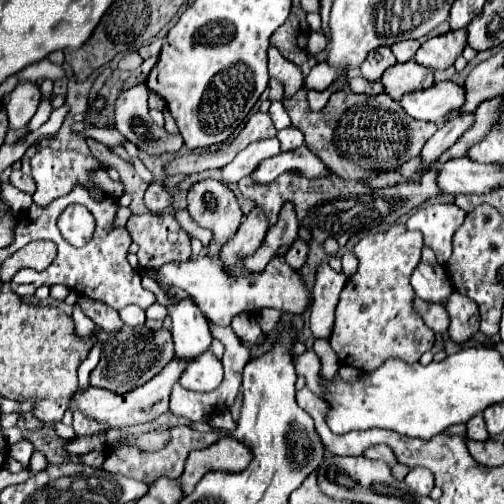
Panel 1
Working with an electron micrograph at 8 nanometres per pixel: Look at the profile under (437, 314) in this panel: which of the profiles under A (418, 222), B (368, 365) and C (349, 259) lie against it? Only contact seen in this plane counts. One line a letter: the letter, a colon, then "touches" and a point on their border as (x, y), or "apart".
A: apart
B: touches (421, 317)
C: apart

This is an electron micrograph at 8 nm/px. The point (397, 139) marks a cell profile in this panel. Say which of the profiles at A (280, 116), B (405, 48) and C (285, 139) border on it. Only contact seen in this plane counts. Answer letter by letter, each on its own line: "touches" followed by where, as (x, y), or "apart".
A: touches (287, 112)
B: apart
C: touches (299, 131)

